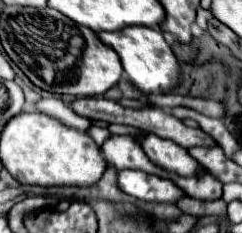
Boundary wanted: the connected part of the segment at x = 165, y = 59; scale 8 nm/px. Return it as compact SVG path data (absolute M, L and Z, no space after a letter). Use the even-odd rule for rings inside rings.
M131 25L121 31L113 33L95 33L99 39L103 39L113 51L117 51L123 71L129 75L129 79L145 93L159 93L159 91L169 91L179 87L179 63L163 39L163 35L153 29L153 27L143 27L143 25Z

